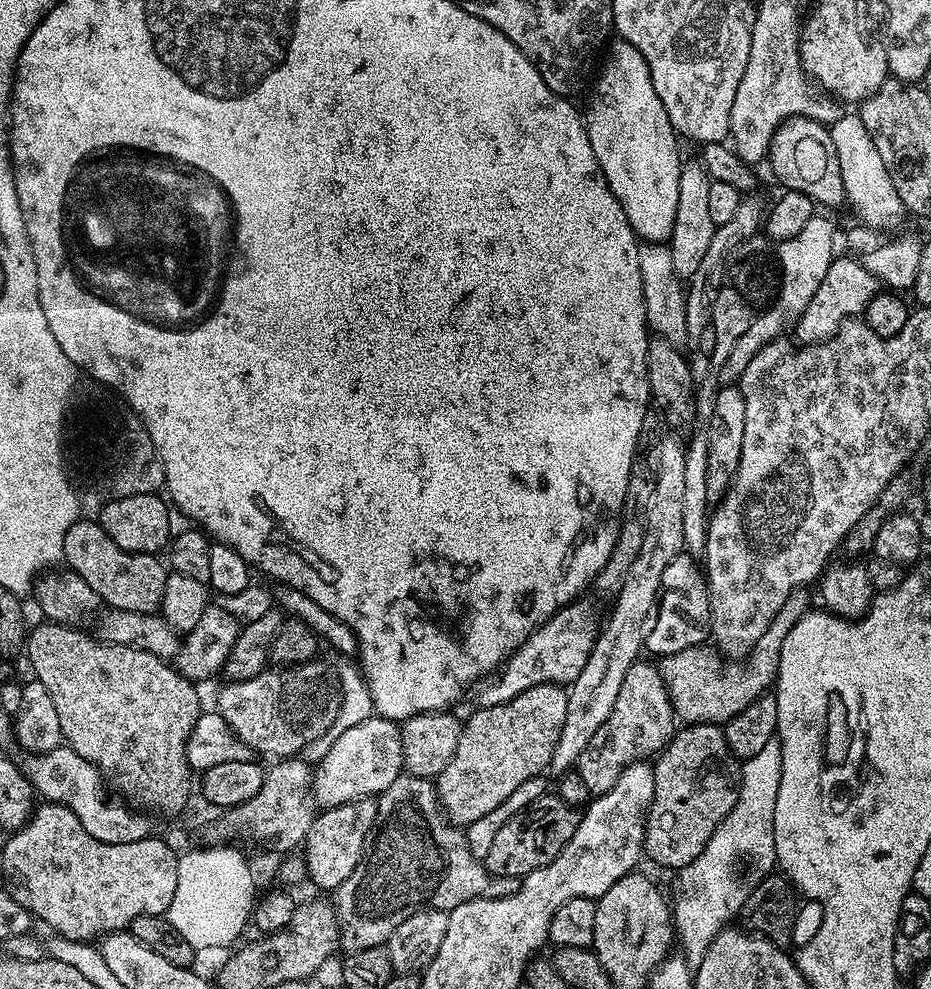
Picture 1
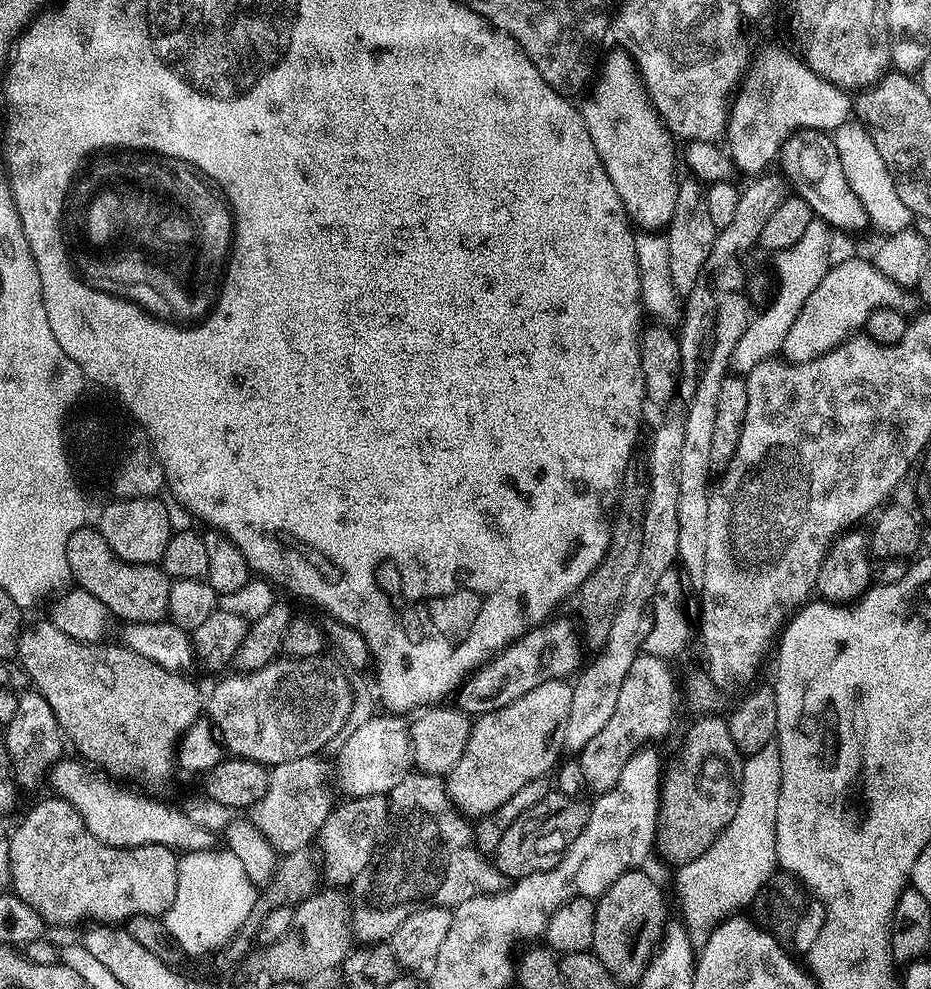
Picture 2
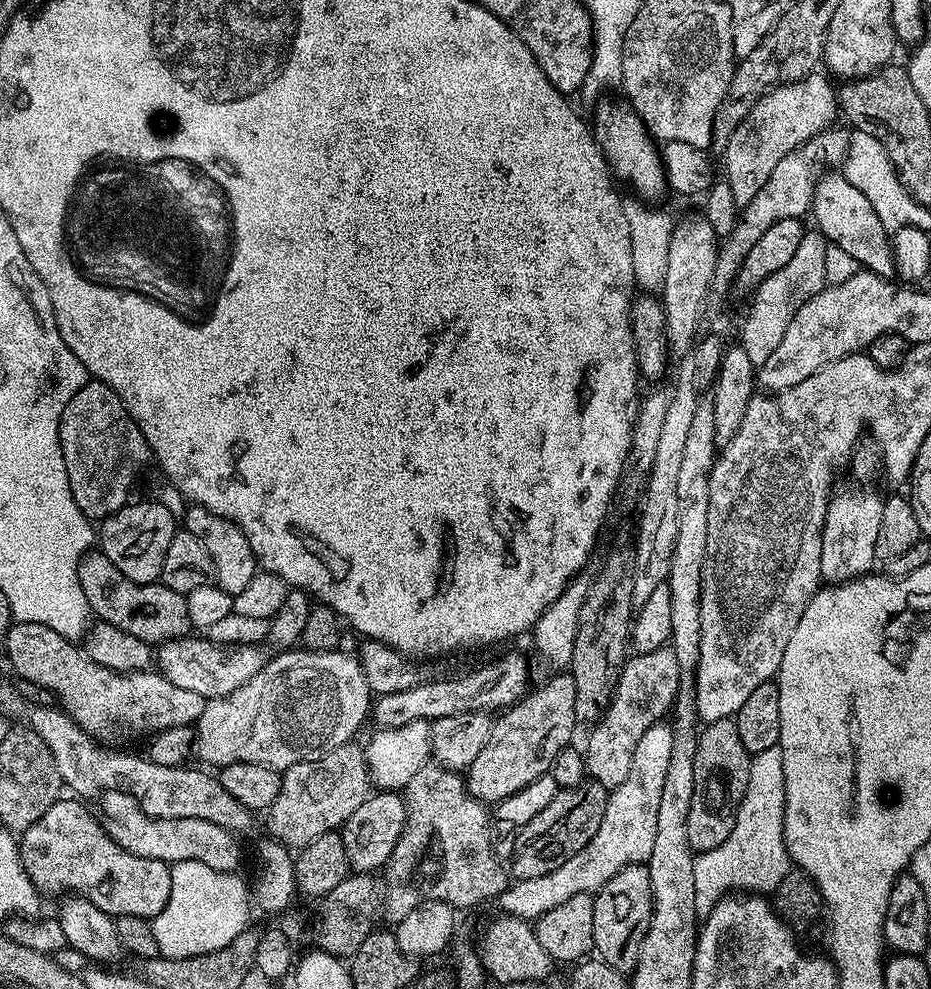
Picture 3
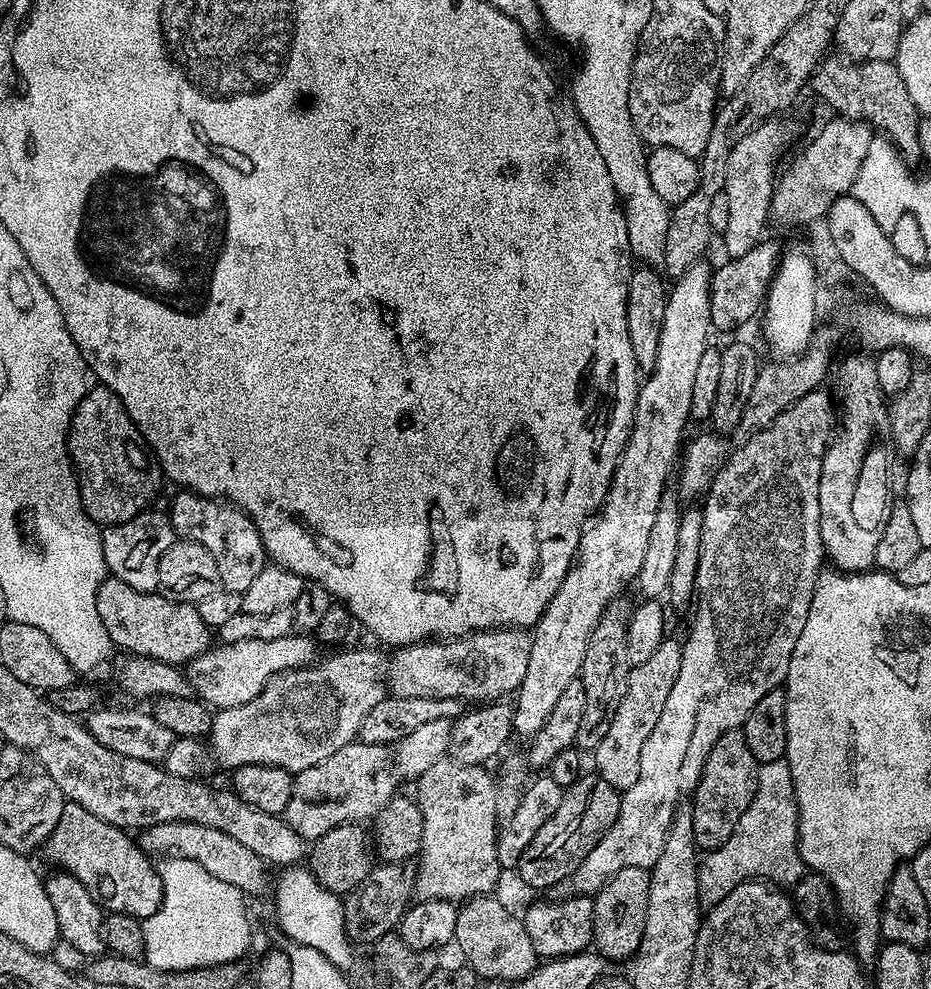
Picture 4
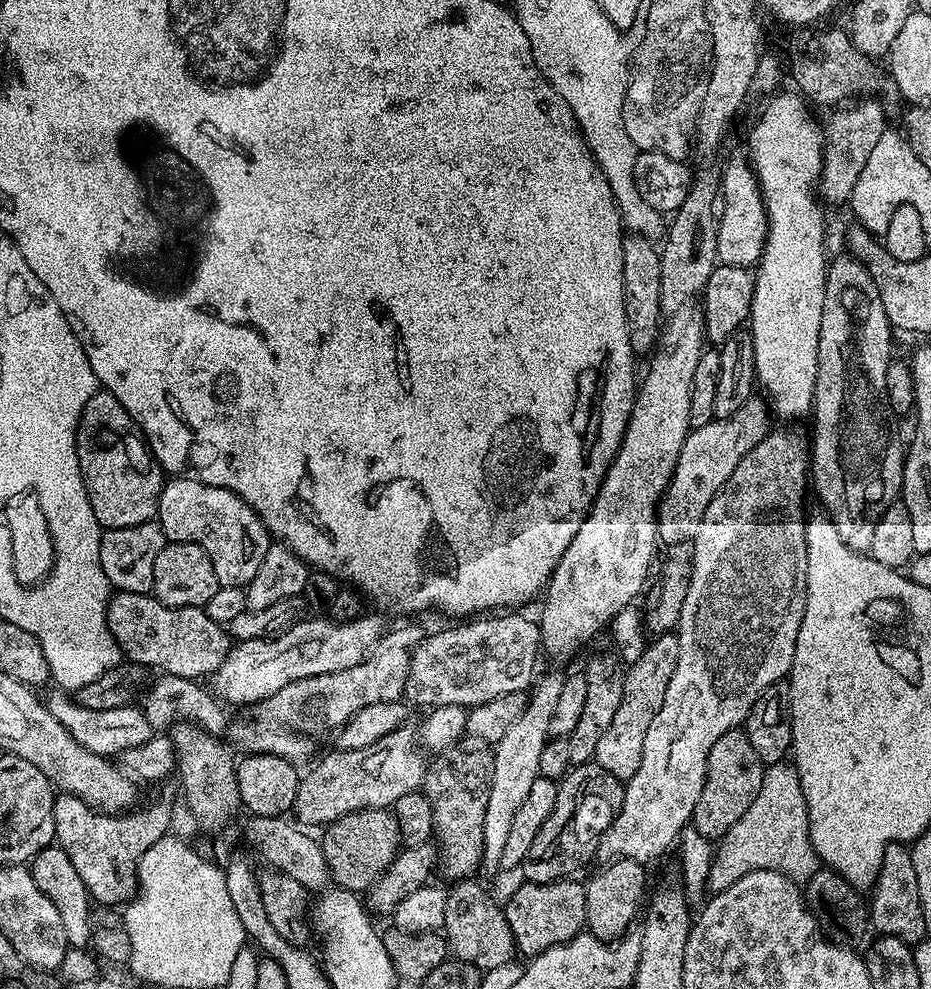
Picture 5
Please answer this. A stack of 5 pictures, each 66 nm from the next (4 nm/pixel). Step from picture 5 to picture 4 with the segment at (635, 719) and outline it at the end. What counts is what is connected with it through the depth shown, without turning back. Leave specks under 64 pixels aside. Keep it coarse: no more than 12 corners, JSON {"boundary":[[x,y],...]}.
{"boundary":[[681,641],[629,671],[594,749],[595,775],[623,790],[674,690]]}

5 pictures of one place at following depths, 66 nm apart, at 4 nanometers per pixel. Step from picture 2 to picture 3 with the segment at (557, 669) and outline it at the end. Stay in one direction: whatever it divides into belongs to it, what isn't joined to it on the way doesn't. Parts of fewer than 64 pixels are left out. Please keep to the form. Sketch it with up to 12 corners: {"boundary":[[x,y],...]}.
{"boundary":[[512,652],[461,680],[376,696],[377,729],[512,707],[528,664]]}

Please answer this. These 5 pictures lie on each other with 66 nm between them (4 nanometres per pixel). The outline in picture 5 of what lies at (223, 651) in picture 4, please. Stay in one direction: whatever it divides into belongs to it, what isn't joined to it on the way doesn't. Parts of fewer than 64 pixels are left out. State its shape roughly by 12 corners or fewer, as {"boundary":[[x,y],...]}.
{"boundary":[[385,617],[302,618],[233,643],[211,691],[253,706],[358,666]]}

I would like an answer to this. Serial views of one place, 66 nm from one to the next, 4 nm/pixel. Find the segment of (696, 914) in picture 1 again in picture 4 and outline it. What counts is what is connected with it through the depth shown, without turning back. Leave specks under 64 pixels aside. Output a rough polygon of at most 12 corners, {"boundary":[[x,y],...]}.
{"boundary":[[787,760],[756,770],[734,834],[699,861],[701,909],[805,874]]}

